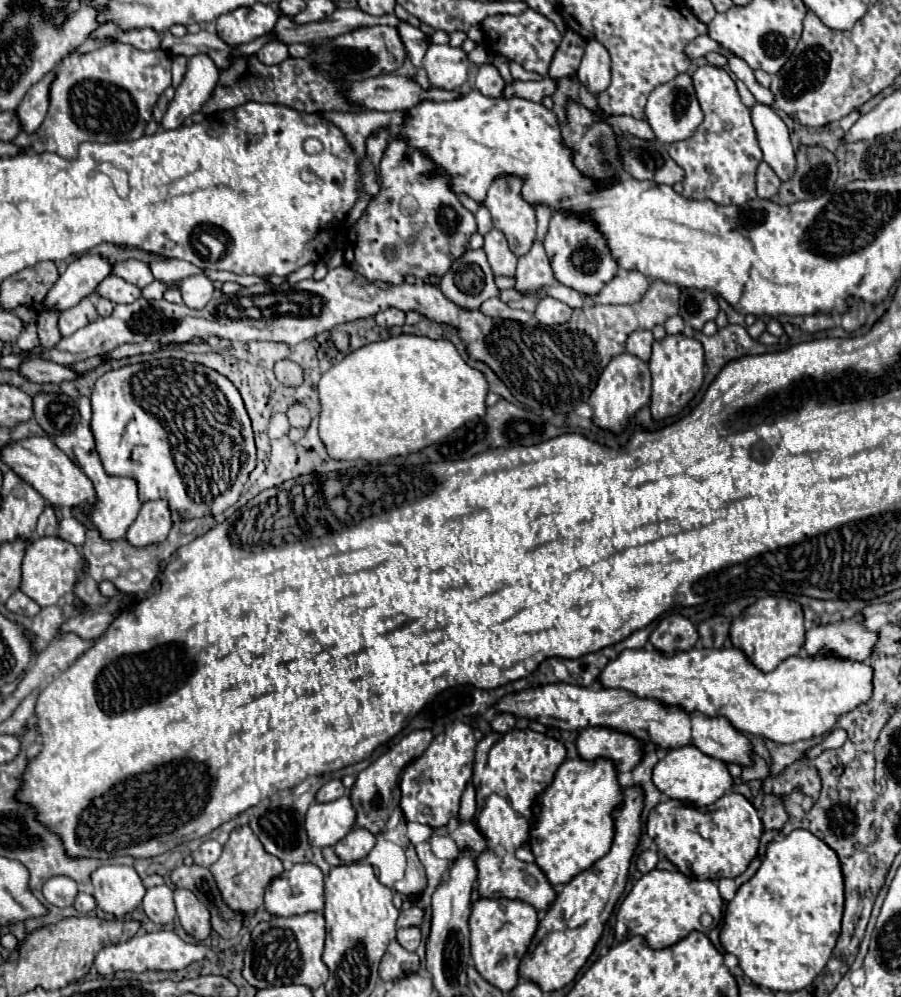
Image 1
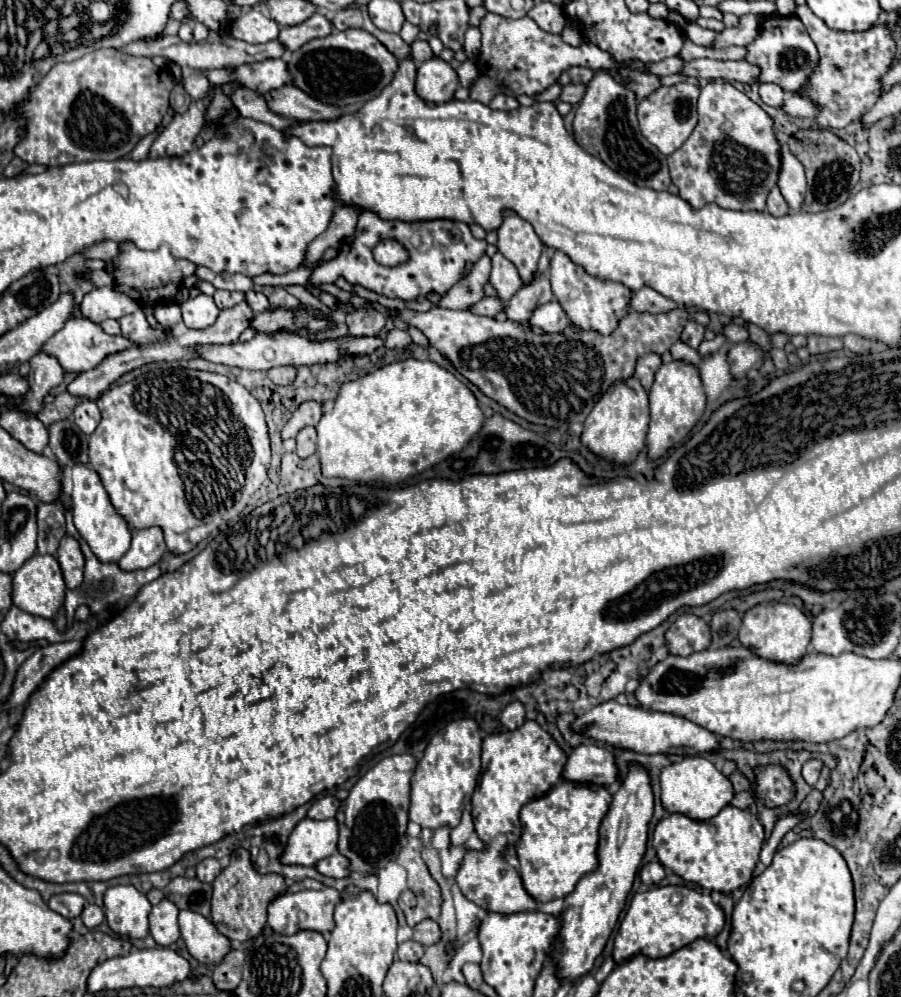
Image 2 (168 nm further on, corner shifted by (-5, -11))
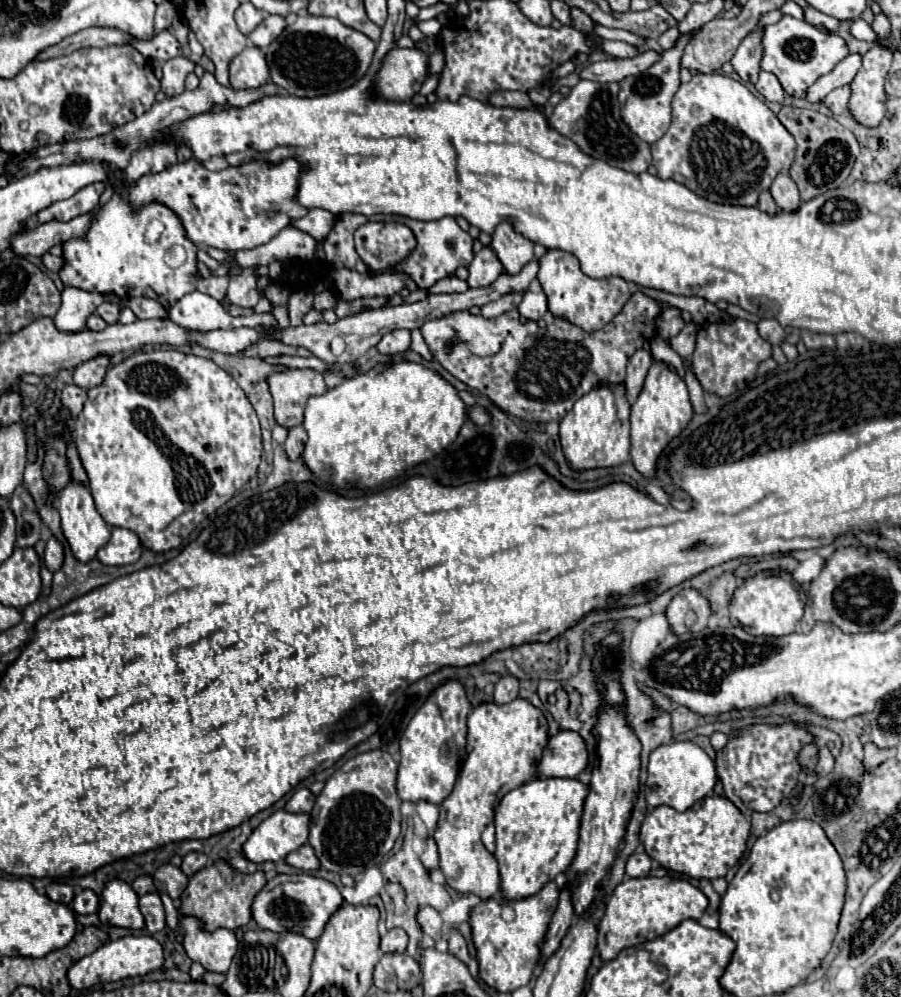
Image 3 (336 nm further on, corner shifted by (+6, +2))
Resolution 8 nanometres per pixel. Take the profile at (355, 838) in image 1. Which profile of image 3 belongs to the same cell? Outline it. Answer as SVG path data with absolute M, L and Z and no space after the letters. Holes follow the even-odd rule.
M305 843L303 847L299 847L297 851L289 853L285 857L285 863L297 867L297 869L305 869L305 871L315 871L321 867L321 863L317 863L317 855L313 851L313 847L309 847L309 843Z

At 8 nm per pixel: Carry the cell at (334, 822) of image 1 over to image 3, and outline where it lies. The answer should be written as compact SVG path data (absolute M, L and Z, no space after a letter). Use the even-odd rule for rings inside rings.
M285 809L275 811L243 845L245 857L255 863L285 859L285 855L307 843L309 821L309 813L291 813Z

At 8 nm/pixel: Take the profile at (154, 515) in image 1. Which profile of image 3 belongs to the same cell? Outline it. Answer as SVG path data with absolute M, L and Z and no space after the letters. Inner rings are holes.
M113 527L109 543L99 549L97 559L103 565L129 565L129 563L137 563L141 553L143 553L143 545L133 531L123 527Z

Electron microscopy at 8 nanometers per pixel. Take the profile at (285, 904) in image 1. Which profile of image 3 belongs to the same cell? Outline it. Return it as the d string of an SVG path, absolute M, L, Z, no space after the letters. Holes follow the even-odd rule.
M299 873L299 875L277 875L263 887L253 901L253 917L261 929L269 931L295 931L309 939L317 939L323 933L331 913L343 905L339 889L321 877Z

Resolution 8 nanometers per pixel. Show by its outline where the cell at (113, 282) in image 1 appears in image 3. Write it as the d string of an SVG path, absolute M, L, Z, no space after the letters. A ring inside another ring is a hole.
M65 287L61 309L55 315L55 325L59 331L81 331L85 327L87 317L107 301L107 295L85 291L77 287Z

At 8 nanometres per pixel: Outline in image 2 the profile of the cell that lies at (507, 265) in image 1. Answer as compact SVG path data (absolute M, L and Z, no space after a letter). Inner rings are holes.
M496 252L492 256L492 272L490 272L490 284L494 286L498 300L500 302L508 302L520 288L522 288L522 280L520 274L516 272L516 266L506 260L500 252Z

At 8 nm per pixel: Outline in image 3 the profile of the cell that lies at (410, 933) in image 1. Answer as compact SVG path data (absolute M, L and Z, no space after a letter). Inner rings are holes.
M391 929L387 931L385 937L381 937L381 951L383 953L405 953L409 943L409 937L401 929Z

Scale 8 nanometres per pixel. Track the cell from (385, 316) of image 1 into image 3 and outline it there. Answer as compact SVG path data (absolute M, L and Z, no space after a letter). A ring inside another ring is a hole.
M397 329L397 331L389 331L389 333L379 341L377 349L379 349L381 353L391 355L391 353L401 353L401 351L405 351L409 345L411 345L409 331Z

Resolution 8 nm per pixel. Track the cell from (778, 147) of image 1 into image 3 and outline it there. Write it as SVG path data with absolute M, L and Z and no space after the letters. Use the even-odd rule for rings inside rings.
M781 173L781 175L777 175L777 177L773 179L773 185L771 185L769 191L771 191L775 203L777 203L783 211L797 209L799 203L801 203L797 185L793 183L793 179L791 179L789 173Z

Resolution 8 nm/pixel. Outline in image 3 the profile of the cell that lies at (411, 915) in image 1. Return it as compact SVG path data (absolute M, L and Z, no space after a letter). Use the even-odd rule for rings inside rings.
M421 907L419 913L417 913L417 923L421 925L423 933L433 937L435 941L441 939L441 927L443 927L443 921L441 921L441 915L439 911L435 911L433 907Z

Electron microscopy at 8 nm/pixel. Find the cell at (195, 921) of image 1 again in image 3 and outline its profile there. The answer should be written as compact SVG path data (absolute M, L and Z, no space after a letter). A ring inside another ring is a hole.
M185 915L179 919L183 947L191 961L201 963L207 971L227 973L237 951L237 937L229 929L207 931L197 917Z

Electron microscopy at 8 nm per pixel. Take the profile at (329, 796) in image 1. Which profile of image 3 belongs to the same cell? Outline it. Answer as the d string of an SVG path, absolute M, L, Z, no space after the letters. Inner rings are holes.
M303 787L303 789L299 789L293 797L291 797L291 801L287 803L287 811L293 811L293 813L297 813L297 811L305 811L305 813L309 813L311 809L313 809L313 805L315 805L315 795L307 789L307 787Z

